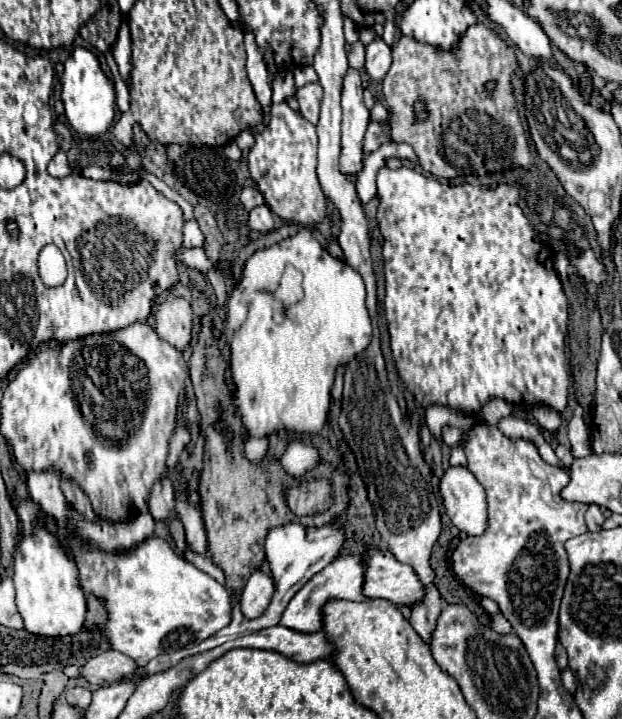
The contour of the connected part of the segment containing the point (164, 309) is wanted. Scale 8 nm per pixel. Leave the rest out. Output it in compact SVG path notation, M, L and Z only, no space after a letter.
M166 298L154 310L156 332L176 350L184 350L192 340L192 306L184 298Z

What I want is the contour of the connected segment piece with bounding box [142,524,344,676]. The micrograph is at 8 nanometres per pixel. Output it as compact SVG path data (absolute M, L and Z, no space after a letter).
M286 524L286 526L280 526L280 528L274 528L268 532L268 538L266 538L266 560L270 564L270 570L272 570L272 576L274 576L274 584L276 584L276 592L274 592L274 598L270 602L270 606L266 608L266 612L256 618L256 620L248 620L242 616L240 608L241 595L236 592L231 592L232 599L232 619L230 624L222 630L218 630L214 636L206 638L204 642L200 642L198 646L194 648L184 648L180 652L174 652L174 654L162 654L162 656L156 656L154 660L148 662L148 666L144 666L142 670L142 676L150 676L150 674L156 674L156 672L164 672L172 666L176 666L182 658L186 656L192 656L192 654L198 654L198 652L204 652L204 650L210 650L214 646L220 646L228 640L234 640L234 638L240 638L240 636L246 636L246 634L252 634L252 632L258 632L262 628L270 628L270 626L276 626L280 622L280 616L284 612L284 608L288 606L288 602L292 600L292 596L314 576L318 574L324 566L328 566L336 554L340 552L342 548L342 542L344 542L344 532L342 528L338 526L322 526L322 528L316 528L316 530L308 530L300 524Z

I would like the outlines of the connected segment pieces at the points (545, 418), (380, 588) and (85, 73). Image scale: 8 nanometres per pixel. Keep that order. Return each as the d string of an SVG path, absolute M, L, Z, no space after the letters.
M534 406L534 408L532 408L532 416L536 418L536 422L538 422L542 428L546 428L546 430L550 430L550 432L554 432L554 430L562 424L560 414L558 414L556 410L548 408L548 406Z
M370 548L364 552L364 586L366 598L384 598L396 606L412 606L424 598L424 586L416 572L398 560L388 550Z
M74 48L64 62L64 76L62 76L62 102L64 102L64 116L68 120L68 126L76 126L76 132L80 136L92 138L98 134L104 134L108 126L114 120L114 108L116 108L116 88L114 82L104 74L100 68L100 60L94 52L88 48Z

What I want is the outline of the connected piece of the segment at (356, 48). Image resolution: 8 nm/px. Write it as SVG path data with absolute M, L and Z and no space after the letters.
M362 42L352 44L350 56L348 56L348 66L350 68L362 68L364 66L364 44Z

